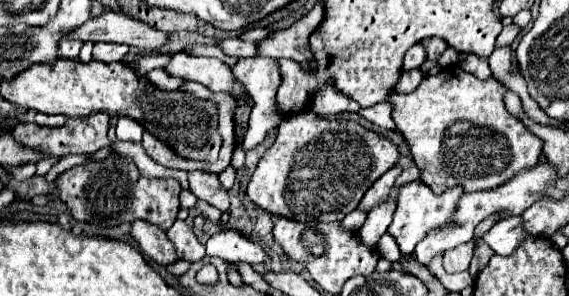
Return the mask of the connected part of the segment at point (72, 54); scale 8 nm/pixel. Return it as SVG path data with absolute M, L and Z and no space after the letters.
M64 37L59 42L58 53L60 57L65 59L77 59L81 47L83 47L83 41L71 39L71 37Z

